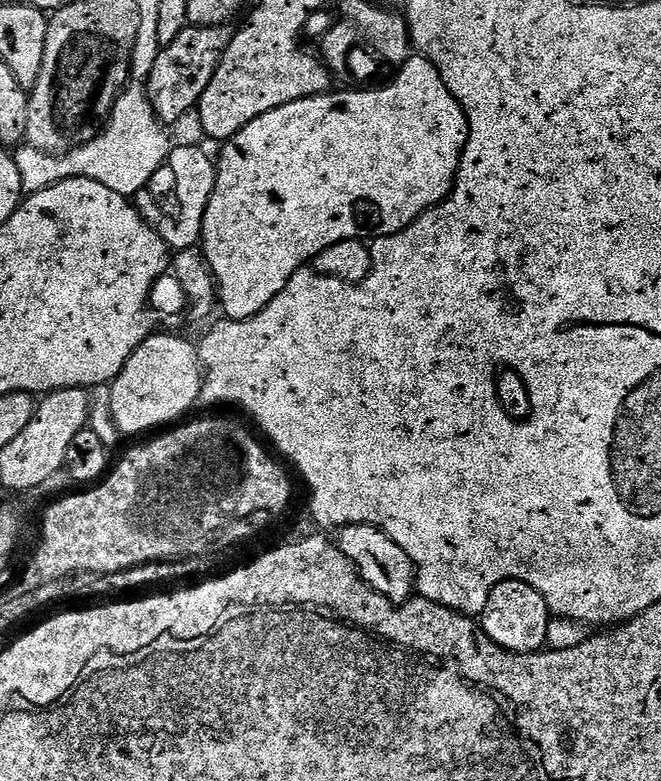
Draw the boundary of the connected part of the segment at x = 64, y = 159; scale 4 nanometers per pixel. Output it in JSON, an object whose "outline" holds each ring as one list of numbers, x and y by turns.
{"outline":[[132,82,114,102,112,115,108,117,103,132,90,142,63,154,21,146,15,149,14,159,22,178,22,186,28,194,46,190,51,184,57,184,66,178,81,176,102,182,102,186,110,186,110,190,132,198,151,185,154,174,168,160,168,153,172,151,174,144,173,141,168,141,164,132,167,132,165,125,157,120,156,112,148,101,145,85]]}

